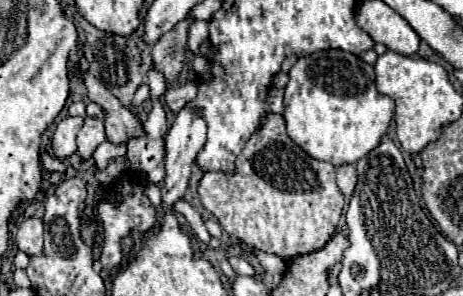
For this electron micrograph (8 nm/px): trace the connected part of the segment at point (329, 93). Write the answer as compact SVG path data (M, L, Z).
M341 49L317 51L313 55L299 57L289 71L289 83L285 85L285 111L283 111L283 117L287 121L287 135L291 137L293 143L297 143L307 155L311 155L317 161L329 161L337 167L357 163L361 157L365 157L371 149L379 145L379 141L387 133L393 113L395 113L395 101L377 91L373 67L353 53Z

